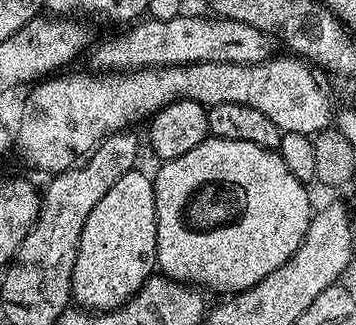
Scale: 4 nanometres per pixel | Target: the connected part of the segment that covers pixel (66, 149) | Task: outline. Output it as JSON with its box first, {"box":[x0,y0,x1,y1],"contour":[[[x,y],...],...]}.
{"box":[17,55,333,174],"contour":[[[276,55],[274,58],[268,58],[256,64],[230,64],[229,62],[210,60],[209,62],[200,62],[199,64],[178,64],[177,66],[165,66],[164,68],[137,68],[133,72],[91,74],[95,76],[63,76],[67,74],[55,74],[50,78],[43,78],[30,89],[32,92],[27,96],[27,109],[23,112],[23,121],[20,122],[19,126],[17,124],[17,152],[20,152],[33,167],[40,168],[41,171],[47,172],[46,174],[64,172],[66,168],[74,168],[76,164],[80,163],[106,136],[110,136],[113,132],[122,132],[130,129],[132,126],[135,126],[131,124],[137,123],[138,120],[144,119],[143,121],[146,121],[154,116],[155,113],[160,112],[164,106],[173,103],[175,100],[192,100],[204,106],[220,104],[221,102],[237,102],[237,106],[253,106],[253,110],[261,110],[261,114],[269,114],[269,119],[277,122],[277,126],[283,133],[296,132],[297,134],[314,137],[315,133],[321,131],[322,128],[332,127],[333,107],[331,108],[331,96],[327,93],[326,86],[323,85],[321,78],[323,76],[310,63],[296,55],[284,55],[279,57]]]}

